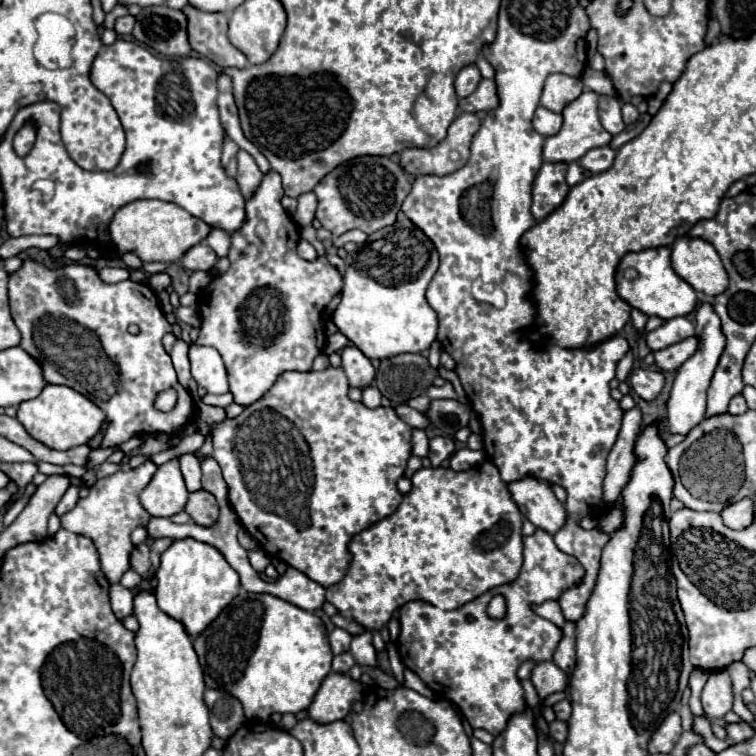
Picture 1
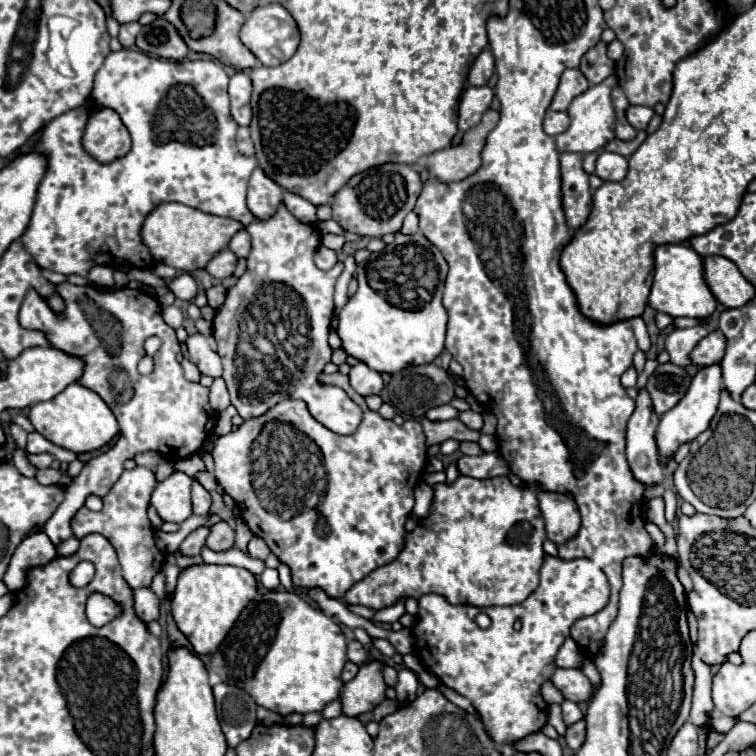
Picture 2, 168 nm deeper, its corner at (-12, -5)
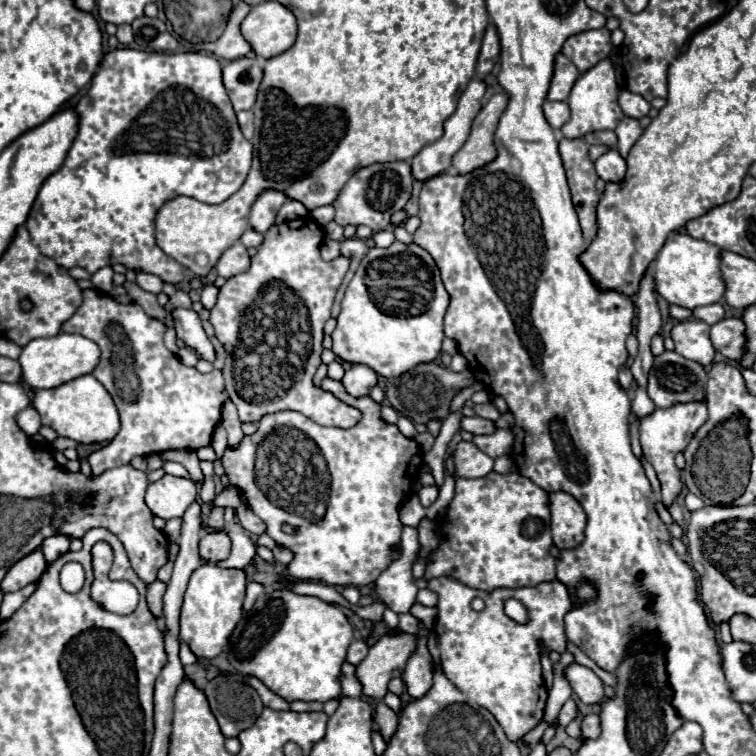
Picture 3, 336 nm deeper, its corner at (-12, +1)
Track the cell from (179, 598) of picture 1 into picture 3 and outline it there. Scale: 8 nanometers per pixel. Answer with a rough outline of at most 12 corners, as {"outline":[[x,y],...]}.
{"outline":[[192,573],[180,639],[200,661],[222,653],[242,617],[246,573]]}

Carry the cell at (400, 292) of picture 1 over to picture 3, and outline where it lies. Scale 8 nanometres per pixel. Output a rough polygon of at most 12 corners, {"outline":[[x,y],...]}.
{"outline":[[416,243],[370,249],[332,351],[398,377],[434,361],[450,305]]}

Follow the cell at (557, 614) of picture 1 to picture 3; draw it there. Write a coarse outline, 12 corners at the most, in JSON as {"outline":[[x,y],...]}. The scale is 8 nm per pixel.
{"outline":[[570,651],[554,665],[554,687],[548,691],[542,735],[548,745],[558,727],[558,713],[572,695],[560,669],[574,663]]}

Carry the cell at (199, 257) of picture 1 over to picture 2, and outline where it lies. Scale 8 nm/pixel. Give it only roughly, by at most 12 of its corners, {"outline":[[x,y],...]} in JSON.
{"outline":[[224,249],[208,263],[206,271],[216,279],[234,273],[236,257]]}

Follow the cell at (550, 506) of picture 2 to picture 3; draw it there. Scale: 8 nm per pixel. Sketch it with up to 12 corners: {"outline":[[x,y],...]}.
{"outline":[[550,493],[552,539],[572,549],[586,513],[568,493]]}

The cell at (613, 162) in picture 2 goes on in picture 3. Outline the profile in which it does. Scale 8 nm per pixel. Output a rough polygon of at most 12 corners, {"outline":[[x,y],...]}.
{"outline":[[616,149],[598,157],[594,165],[604,181],[622,181],[626,159]]}

